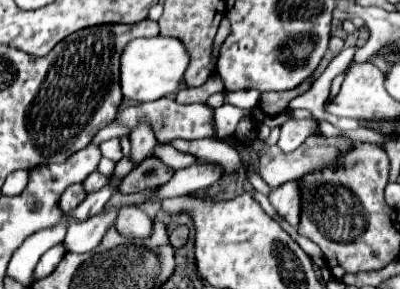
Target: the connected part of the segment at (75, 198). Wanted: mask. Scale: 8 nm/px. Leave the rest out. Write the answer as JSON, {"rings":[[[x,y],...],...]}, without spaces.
{"rings":[[[77,183],[77,185],[73,185],[73,187],[67,187],[67,189],[65,189],[65,193],[63,193],[63,195],[61,195],[61,199],[59,199],[59,207],[61,207],[61,211],[63,211],[63,213],[69,213],[69,211],[73,211],[73,207],[77,207],[83,199],[85,199],[83,185],[81,185],[81,183]]]}

